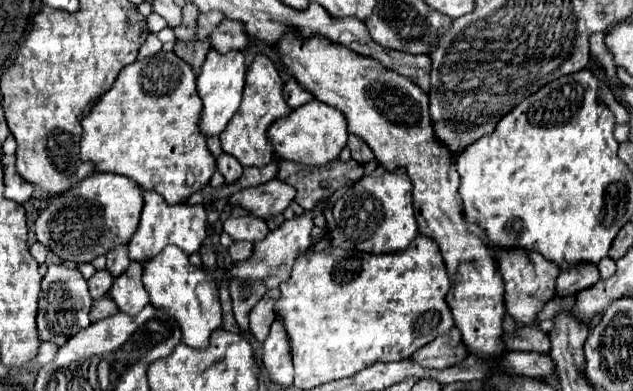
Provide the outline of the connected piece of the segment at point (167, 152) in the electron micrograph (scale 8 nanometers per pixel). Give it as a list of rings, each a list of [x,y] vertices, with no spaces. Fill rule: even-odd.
[[[158,52],[158,54],[150,56],[150,58],[136,60],[134,64],[130,64],[130,66],[126,66],[126,68],[122,70],[122,74],[116,78],[114,86],[100,98],[100,102],[92,108],[92,112],[82,120],[82,130],[84,130],[84,132],[82,132],[82,140],[80,140],[80,154],[78,154],[78,158],[80,158],[82,162],[92,162],[98,172],[122,174],[122,176],[134,180],[142,190],[154,190],[154,192],[162,194],[168,204],[186,202],[188,196],[192,196],[194,192],[202,190],[202,188],[210,182],[212,174],[216,172],[216,160],[212,158],[212,154],[210,154],[208,148],[206,148],[206,138],[202,138],[202,134],[198,132],[200,112],[202,112],[202,102],[200,102],[200,96],[198,96],[198,92],[196,92],[196,76],[194,76],[192,68],[190,68],[182,58],[178,58],[174,52]]]

